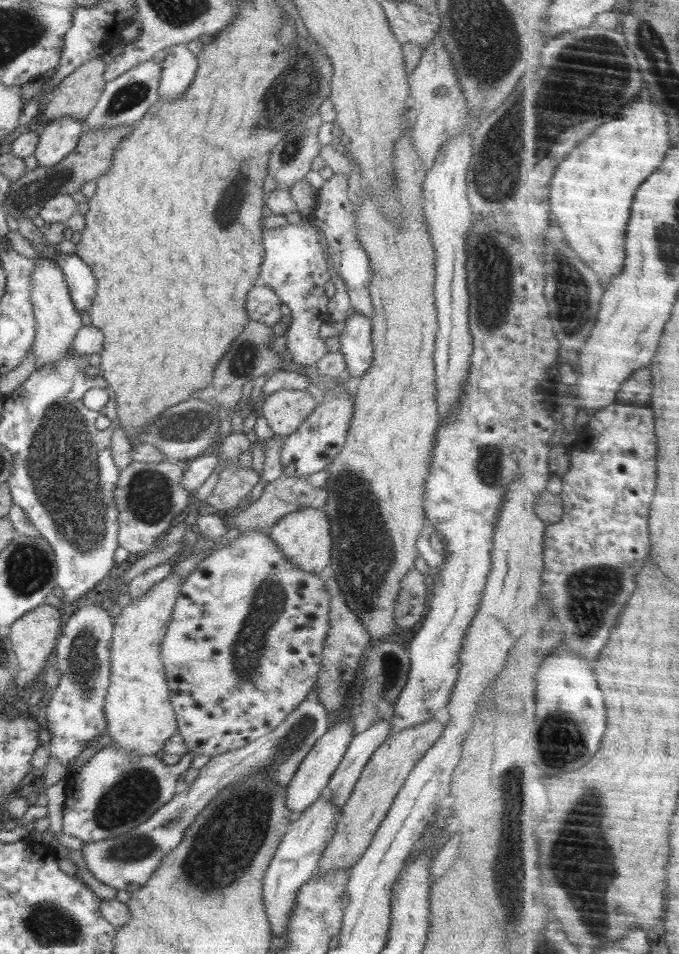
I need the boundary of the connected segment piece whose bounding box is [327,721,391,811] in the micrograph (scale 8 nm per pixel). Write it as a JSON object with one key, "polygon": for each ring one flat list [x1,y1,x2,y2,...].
{"polygon":[[378,721,365,731,353,735,328,783,327,791,333,794,333,803,339,811,350,798,354,785,372,753,385,741,390,732,390,721]]}

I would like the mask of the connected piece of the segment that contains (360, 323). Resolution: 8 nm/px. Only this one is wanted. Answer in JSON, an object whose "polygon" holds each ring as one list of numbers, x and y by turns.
{"polygon":[[350,312,339,329,338,338,346,362,345,375,354,380,362,377,372,366,374,356,371,319,363,314]]}

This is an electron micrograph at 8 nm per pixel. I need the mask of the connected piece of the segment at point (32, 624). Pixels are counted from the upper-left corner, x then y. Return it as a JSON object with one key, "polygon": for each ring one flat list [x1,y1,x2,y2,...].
{"polygon":[[44,602,11,624,9,637,18,661,18,672,13,680,17,688,32,684,38,674,42,672,48,656,53,653,57,643,56,639,61,632,60,618,62,613,62,608,53,607]]}

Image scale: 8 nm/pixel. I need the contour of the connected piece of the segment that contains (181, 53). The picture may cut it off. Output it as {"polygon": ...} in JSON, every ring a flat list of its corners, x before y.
{"polygon":[[173,44,166,48,168,54,161,62,159,93,169,101,177,101,194,80,197,57,187,44]]}

